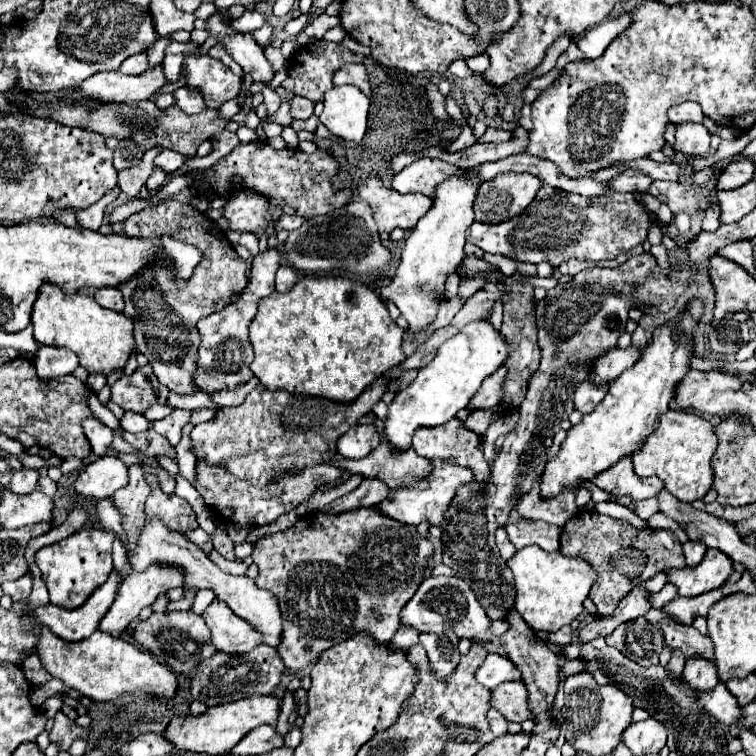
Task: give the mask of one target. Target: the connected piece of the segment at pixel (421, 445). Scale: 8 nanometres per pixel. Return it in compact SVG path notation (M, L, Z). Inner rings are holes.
M451 419L447 425L439 425L439 429L419 429L413 435L413 451L419 457L453 461L467 467L477 479L489 475L489 465L479 449L479 435L463 429L459 419Z

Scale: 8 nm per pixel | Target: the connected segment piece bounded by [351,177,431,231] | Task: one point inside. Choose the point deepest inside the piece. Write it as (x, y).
(390, 210)

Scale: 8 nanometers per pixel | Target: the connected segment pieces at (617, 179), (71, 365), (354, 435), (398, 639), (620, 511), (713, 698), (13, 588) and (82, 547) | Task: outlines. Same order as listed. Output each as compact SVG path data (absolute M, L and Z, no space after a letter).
M623 171L623 173L615 175L613 179L609 179L607 183L609 183L611 189L621 191L621 193L623 191L631 191L631 193L641 191L641 193L645 193L647 185L651 185L651 181L647 177L639 177L639 173L631 173L631 171Z
M39 345L39 351L37 351L33 363L35 363L37 375L39 377L49 377L49 379L69 375L79 365L75 353L71 353L69 349L47 347L47 345Z
M357 425L349 429L337 441L337 453L347 459L363 459L371 449L379 445L379 433L375 425Z
M401 625L393 637L393 647L399 647L399 649L409 649L411 645L417 645L419 643L419 631L415 627L409 627L409 625Z
M600 502L595 505L595 511L616 519L628 520L634 527L643 529L647 527L647 521L642 520L629 508L615 502Z
M717 683L717 687L711 693L699 693L699 701L703 701L703 707L719 721L731 725L735 717L739 717L741 707L735 705L735 697L727 693L727 687L723 683Z
M27 573L27 575L23 575L21 579L17 579L17 581L7 581L7 585L1 585L1 587L3 587L3 593L11 595L13 601L23 601L23 599L27 599L29 593L31 593L33 575Z
M81 529L71 537L37 551L35 563L41 569L41 577L49 589L49 599L53 605L65 609L77 609L87 601L87 597L97 587L101 587L107 581L109 573L113 571L113 561L111 561L113 539L115 539L113 533L101 529Z

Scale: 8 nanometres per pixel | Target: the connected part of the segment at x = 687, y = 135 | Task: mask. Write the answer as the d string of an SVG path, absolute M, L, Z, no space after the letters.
M679 123L675 131L675 151L691 157L709 155L709 131L701 123Z

